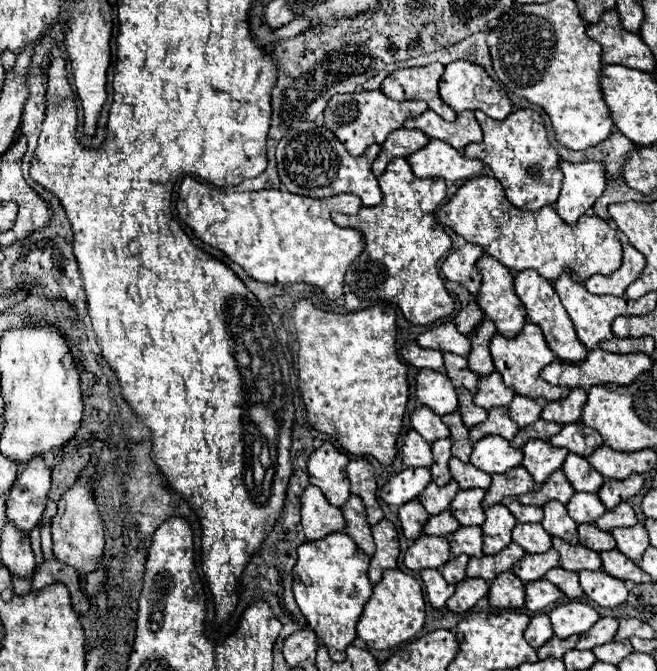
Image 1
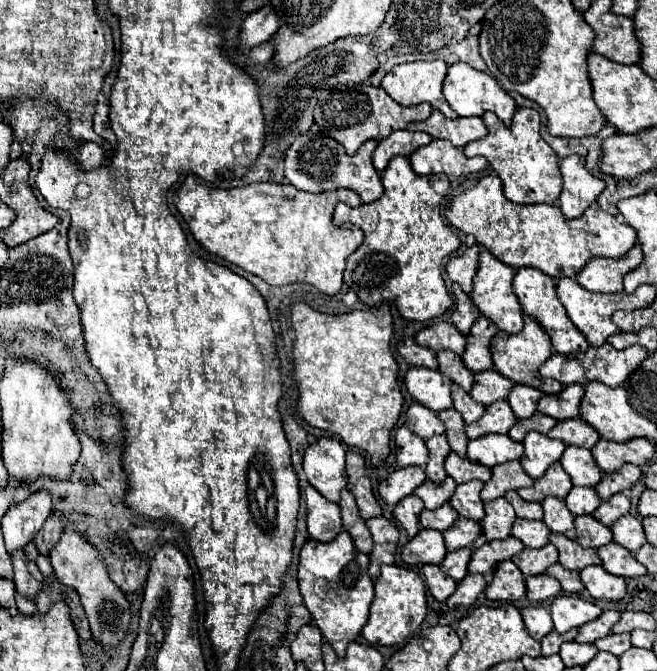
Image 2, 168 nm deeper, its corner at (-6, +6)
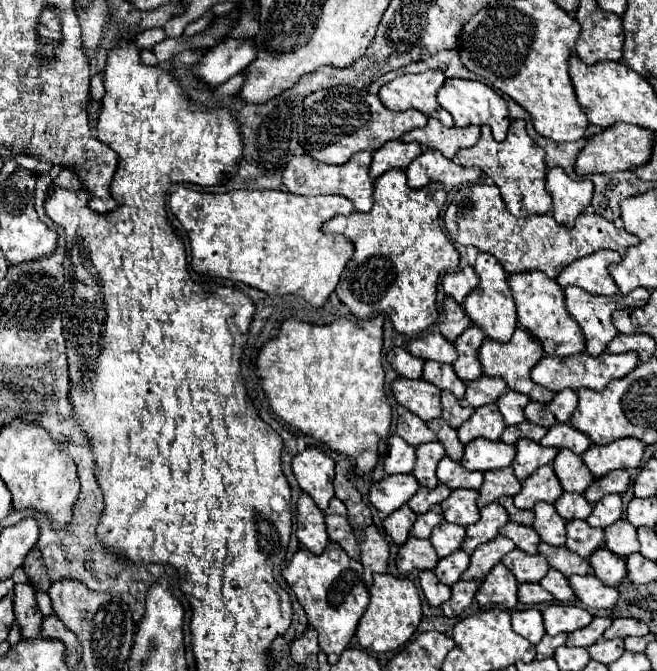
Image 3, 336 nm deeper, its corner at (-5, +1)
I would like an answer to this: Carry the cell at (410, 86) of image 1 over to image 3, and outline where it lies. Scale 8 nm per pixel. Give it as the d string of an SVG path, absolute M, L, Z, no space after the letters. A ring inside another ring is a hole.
M427 70L421 74L405 74L387 82L379 90L379 98L385 108L393 112L419 110L425 116L437 118L445 126L453 126L453 118L437 104L437 90L443 86L445 76L441 70Z

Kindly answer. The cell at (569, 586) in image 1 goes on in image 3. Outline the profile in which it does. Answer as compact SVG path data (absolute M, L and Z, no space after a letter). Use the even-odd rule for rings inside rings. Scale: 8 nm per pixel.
M549 570L539 584L541 584L547 592L551 592L557 600L561 600L561 602L575 602L575 600L577 600L577 596L575 596L575 592L571 590L567 578L561 576L557 570Z

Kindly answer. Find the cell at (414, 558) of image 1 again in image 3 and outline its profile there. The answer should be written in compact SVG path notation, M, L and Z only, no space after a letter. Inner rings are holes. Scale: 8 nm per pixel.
M409 538L397 552L395 564L397 570L407 574L411 568L417 570L433 570L435 564L439 562L439 556L433 548L433 544L429 540L421 540L421 538Z

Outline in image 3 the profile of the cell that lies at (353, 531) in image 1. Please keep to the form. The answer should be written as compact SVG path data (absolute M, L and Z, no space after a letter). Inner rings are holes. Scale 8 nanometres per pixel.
M331 498L331 504L325 510L325 524L327 524L329 540L337 542L347 552L349 558L359 560L359 544L347 522L347 508L339 498Z

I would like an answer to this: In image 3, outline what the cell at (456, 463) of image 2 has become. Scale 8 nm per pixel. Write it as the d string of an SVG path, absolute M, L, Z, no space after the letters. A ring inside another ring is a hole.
M449 456L441 458L441 462L437 466L437 478L439 478L439 482L447 484L451 490L455 490L455 488L479 490L483 484L481 472L469 472L459 462L453 462Z

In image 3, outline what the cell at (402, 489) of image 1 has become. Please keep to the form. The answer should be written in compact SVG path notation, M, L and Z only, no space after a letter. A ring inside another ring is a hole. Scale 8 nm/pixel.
M393 474L375 482L369 490L369 502L389 516L397 508L409 502L409 498L419 490L417 480L411 474Z

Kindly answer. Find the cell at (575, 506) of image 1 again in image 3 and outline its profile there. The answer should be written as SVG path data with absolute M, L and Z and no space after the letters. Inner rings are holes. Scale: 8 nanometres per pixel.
M563 492L555 502L555 510L563 520L573 520L573 518L585 520L591 514L591 504L585 500L583 494Z

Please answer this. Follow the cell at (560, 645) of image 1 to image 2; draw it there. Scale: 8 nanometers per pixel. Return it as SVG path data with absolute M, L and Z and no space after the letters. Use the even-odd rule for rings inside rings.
M572 629L572 631L568 631L568 633L564 633L564 635L560 635L560 633L556 633L556 631L550 631L550 633L542 639L542 655L554 655L554 653L558 653L562 643L574 641L576 633L578 633L578 629Z

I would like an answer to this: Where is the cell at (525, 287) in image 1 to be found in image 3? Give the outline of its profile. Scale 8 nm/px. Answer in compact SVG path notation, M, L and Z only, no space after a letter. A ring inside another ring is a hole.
M537 270L519 272L509 276L509 288L517 304L519 324L541 342L547 356L573 356L585 350L581 328L565 310L565 292L555 280L547 278L547 274L541 274Z

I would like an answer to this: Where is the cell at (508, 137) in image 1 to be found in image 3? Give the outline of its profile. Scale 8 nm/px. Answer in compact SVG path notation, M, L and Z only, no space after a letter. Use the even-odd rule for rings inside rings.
M513 120L503 142L495 142L489 126L481 126L481 138L475 146L459 150L457 162L461 166L475 166L481 168L501 190L501 198L507 204L507 210L517 216L533 216L533 214L547 214L551 210L551 196L545 190L545 150L539 148L525 130L525 120Z

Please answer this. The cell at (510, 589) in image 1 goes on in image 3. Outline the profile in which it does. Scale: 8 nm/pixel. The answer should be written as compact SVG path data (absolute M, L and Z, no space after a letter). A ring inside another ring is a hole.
M497 564L483 580L481 588L475 594L475 600L481 606L501 604L505 608L515 608L517 606L517 580L515 580L515 576L503 564Z

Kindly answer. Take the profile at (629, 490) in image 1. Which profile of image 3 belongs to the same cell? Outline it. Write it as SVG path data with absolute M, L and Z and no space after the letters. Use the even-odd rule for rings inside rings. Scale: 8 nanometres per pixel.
M613 470L601 478L595 478L595 482L585 490L585 498L595 504L605 494L623 494L629 486L629 472L627 470Z

